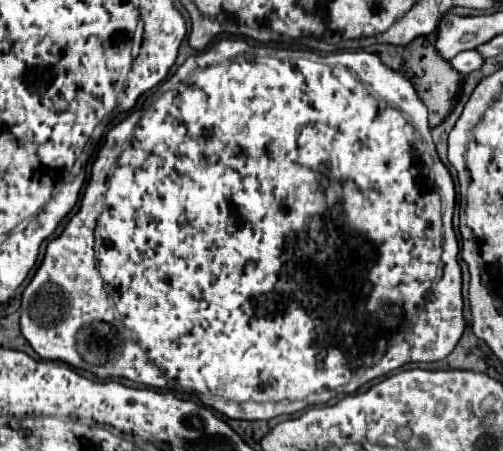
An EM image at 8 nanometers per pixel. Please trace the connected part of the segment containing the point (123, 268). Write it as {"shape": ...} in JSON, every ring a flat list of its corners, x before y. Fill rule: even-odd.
{"shape":[[226,37,226,39,220,39,218,43,212,43,208,47,208,51,212,51,212,53,188,57,178,67,178,71,168,81,164,81,142,103,140,109,132,111,122,123,118,123,114,129,108,131,106,143,100,147,98,157,92,165,92,177,86,187,86,197,82,197,80,211,68,221,64,233,58,239,48,243,42,265,38,267,36,275,24,289,22,307,20,307,20,327,22,327,22,335,28,339,32,349,42,359,66,361,72,367,98,375,100,379,124,377,134,383,142,383,142,385,156,387,156,389,190,393,190,395,198,397,202,403,206,403,210,409,214,409,230,419,248,419,248,421,272,419,278,415,292,415,296,411,302,411,304,407,309,408,309,405,318,405,318,401,320,403,334,401,334,395,354,394,367,383,391,374,392,371,404,367,406,363,432,363,444,359,456,347,456,343,460,341,462,331,464,331,462,271,460,271,460,263,458,263,460,248,452,224,456,192,453,179,437,154,429,127,428,111,422,105,422,101,418,99,418,95,414,95,414,87,410,87,410,81,402,79,402,75,398,75,396,71,388,71,388,67,376,55,366,53,364,50,318,54,309,49,293,50,280,49,270,45,251,45,244,38],[252,403,262,403,262,409,252,409,250,407]]}

